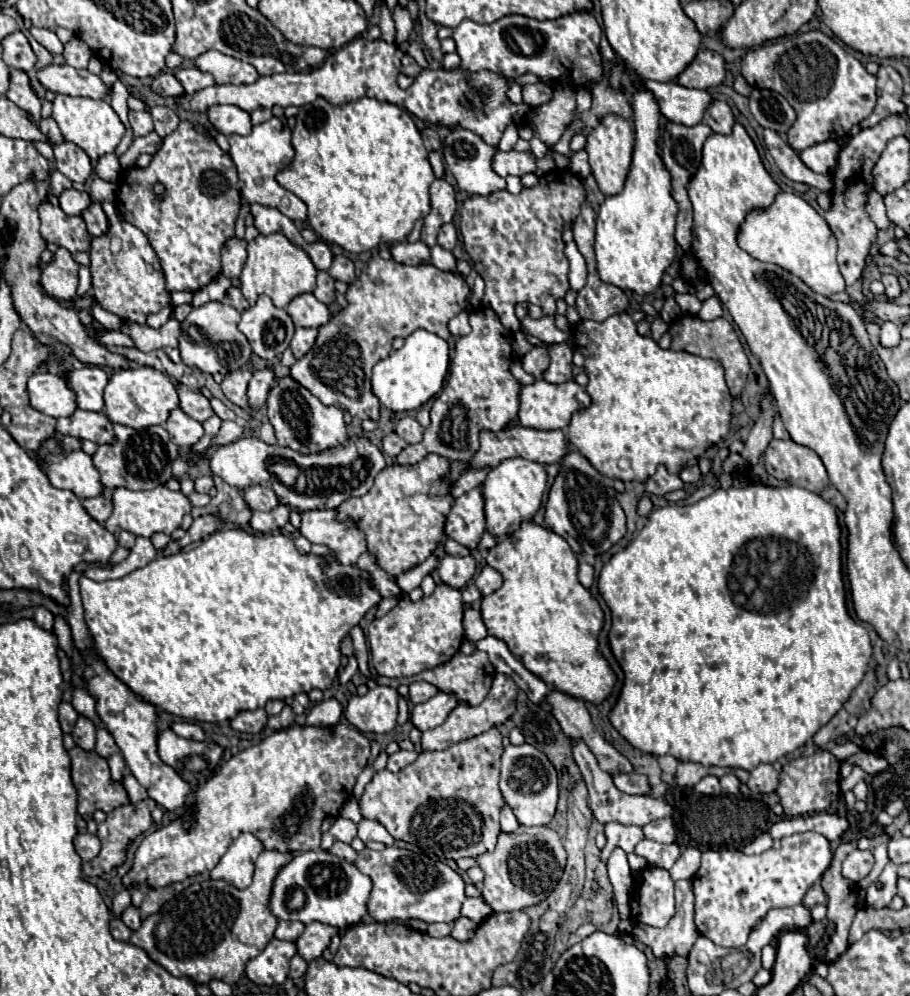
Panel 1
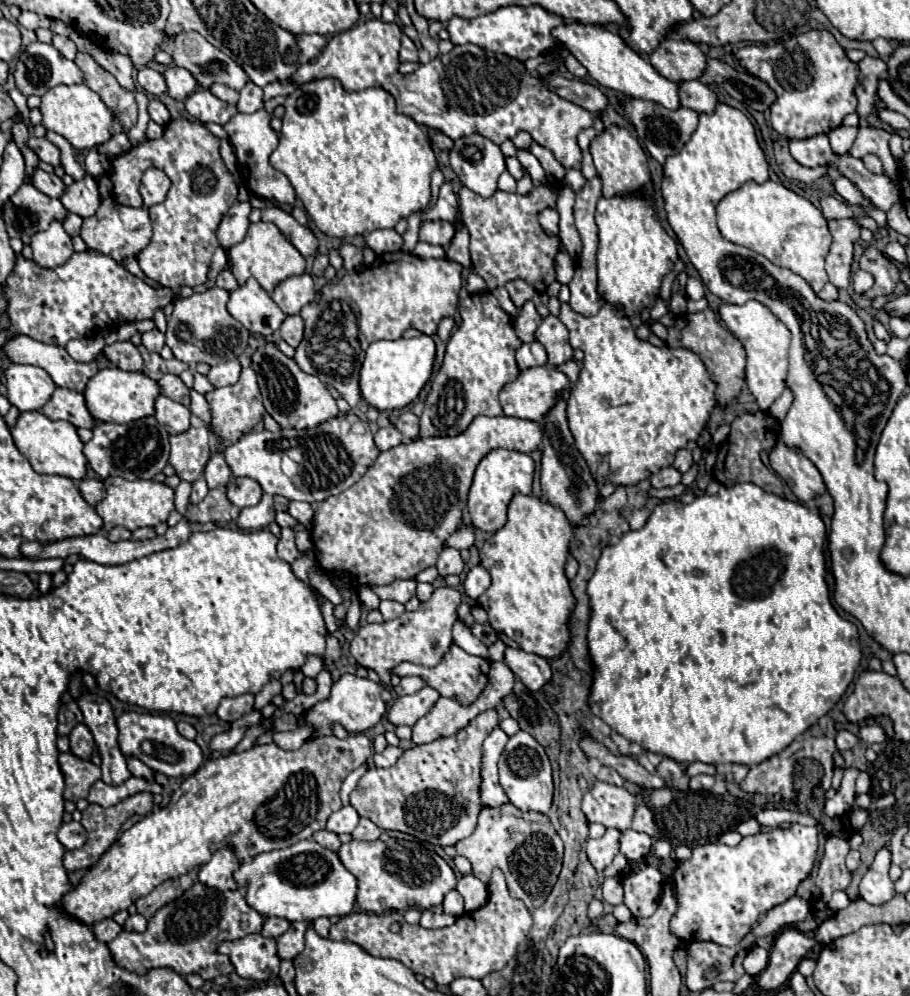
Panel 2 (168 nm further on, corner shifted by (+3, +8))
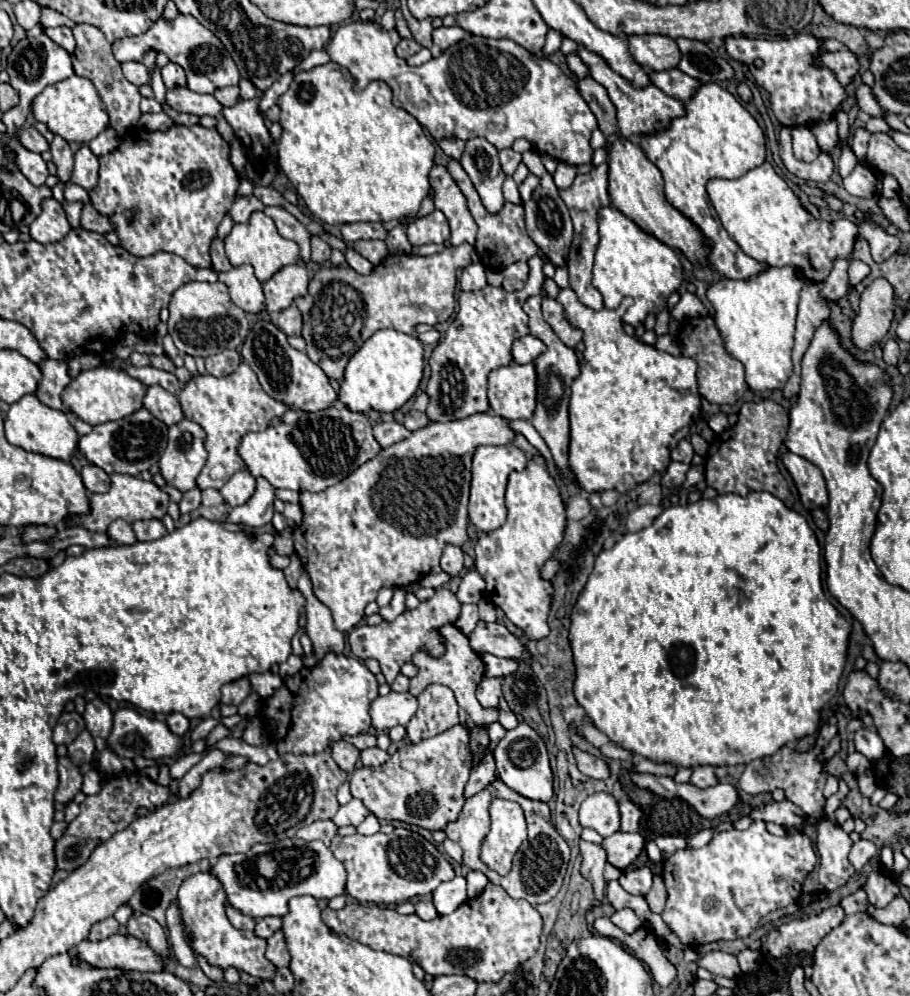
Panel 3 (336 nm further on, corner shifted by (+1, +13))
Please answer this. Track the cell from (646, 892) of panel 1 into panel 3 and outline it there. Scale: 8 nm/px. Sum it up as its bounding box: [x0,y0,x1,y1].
[619,867,653,897]

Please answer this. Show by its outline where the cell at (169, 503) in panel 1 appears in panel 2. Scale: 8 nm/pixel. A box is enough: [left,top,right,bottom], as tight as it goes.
[95,478,173,532]

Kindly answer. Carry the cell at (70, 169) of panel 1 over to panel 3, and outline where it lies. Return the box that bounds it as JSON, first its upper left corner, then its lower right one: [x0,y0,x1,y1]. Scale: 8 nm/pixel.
[21,127,49,153]

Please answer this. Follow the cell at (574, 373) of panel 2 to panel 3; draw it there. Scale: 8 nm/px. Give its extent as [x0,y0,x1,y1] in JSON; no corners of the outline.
[523,295,581,485]

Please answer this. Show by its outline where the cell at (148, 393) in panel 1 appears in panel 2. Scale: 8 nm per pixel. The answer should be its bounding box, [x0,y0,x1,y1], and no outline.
[85,368,159,424]

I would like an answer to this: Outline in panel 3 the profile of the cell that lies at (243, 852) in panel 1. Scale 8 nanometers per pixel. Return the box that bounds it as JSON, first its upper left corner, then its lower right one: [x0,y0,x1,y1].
[177,871,277,979]

